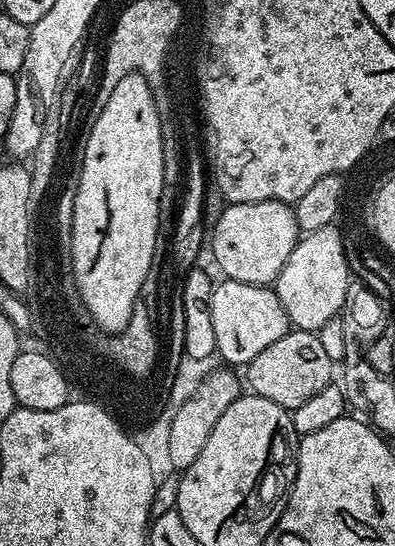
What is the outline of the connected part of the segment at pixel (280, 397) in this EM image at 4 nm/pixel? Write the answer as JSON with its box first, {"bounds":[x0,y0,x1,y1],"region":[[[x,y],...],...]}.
{"bounds":[245,328,333,410],"region":[[[295,328],[287,331],[281,338],[277,338],[277,342],[265,346],[265,350],[261,350],[261,354],[257,354],[257,358],[253,358],[245,365],[245,372],[247,372],[245,384],[246,387],[247,384],[251,387],[248,389],[254,395],[269,398],[269,402],[277,402],[277,406],[294,410],[297,406],[305,406],[305,402],[309,402],[309,398],[313,398],[313,394],[321,394],[321,390],[325,390],[325,386],[329,386],[333,382],[331,369],[333,369],[333,363],[324,347],[321,346],[319,335]]]}

